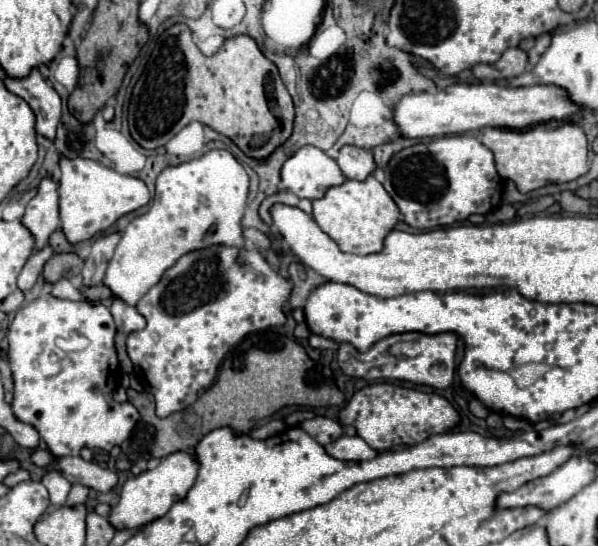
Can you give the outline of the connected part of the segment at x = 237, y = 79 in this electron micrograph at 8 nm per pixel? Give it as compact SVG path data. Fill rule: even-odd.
M173 25L171 29L161 33L151 53L149 65L133 89L127 115L131 137L143 149L159 149L191 121L199 121L213 131L229 137L247 157L255 161L269 159L271 153L291 137L293 117L293 101L279 77L277 67L259 51L257 43L251 37L231 37L213 57L205 57L195 47L187 25Z

